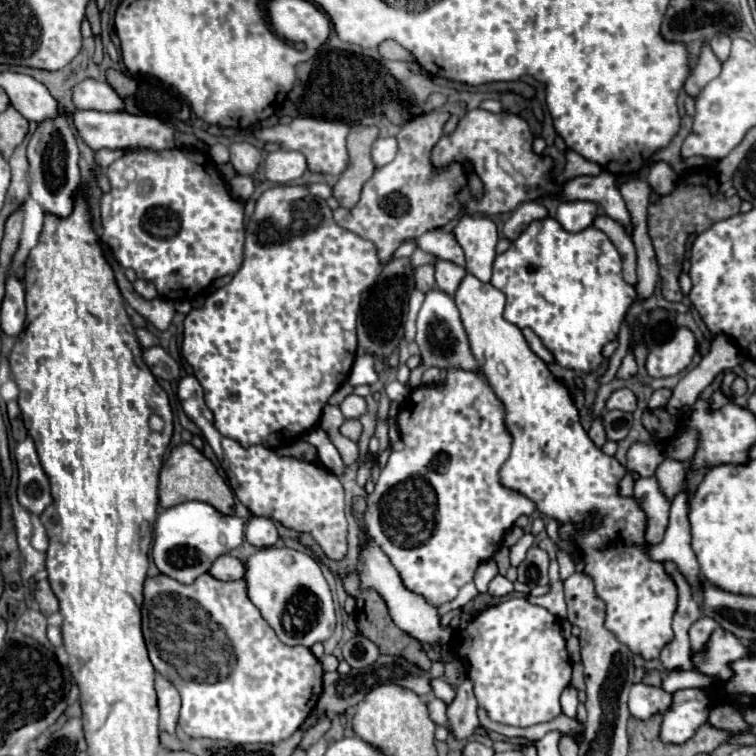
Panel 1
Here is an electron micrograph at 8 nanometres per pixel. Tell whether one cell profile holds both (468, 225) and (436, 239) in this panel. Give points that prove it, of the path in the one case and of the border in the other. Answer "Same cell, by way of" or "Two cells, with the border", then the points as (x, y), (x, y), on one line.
Two cells, with the border (453, 231), (453, 234), (455, 234), (455, 238), (457, 239), (459, 246), (461, 246), (464, 252), (465, 267)

